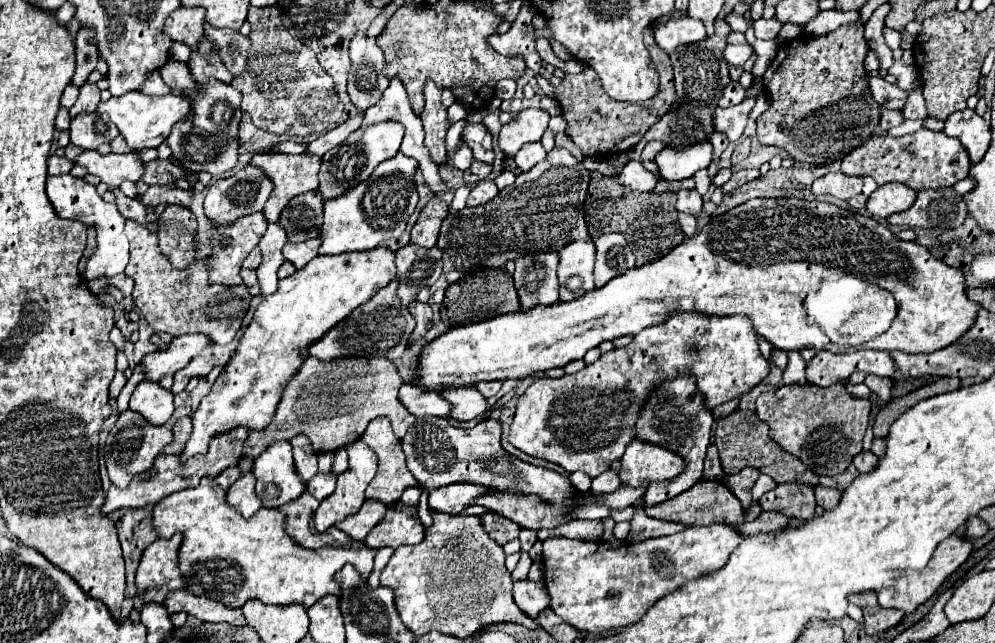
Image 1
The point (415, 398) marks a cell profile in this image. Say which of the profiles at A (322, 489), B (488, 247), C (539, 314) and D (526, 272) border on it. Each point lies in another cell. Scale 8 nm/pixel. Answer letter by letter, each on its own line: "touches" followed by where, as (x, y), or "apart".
A: apart
B: apart
C: touches (424, 390)
D: apart

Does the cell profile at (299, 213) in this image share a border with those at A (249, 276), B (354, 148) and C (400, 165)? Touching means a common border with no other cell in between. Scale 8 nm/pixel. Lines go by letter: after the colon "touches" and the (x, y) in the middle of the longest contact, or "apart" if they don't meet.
A: apart
B: touches (321, 194)
C: touches (322, 218)

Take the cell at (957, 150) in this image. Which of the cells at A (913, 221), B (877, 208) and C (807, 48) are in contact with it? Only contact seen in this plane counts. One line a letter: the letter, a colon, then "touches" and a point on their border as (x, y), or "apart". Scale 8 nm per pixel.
A: touches (935, 189)
B: touches (900, 183)
C: touches (855, 148)

